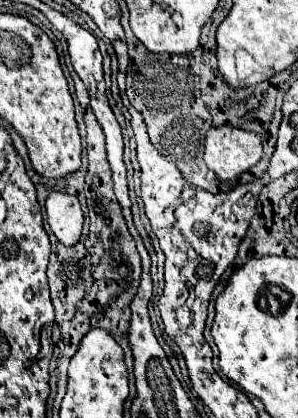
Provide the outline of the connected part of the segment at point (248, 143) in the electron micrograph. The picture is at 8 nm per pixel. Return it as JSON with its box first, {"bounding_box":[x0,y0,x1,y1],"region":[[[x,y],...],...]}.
{"bounding_box":[205,124,263,180],"region":[[[229,124],[209,128],[205,138],[205,164],[219,180],[233,180],[255,166],[263,156],[261,138],[255,132]]]}

